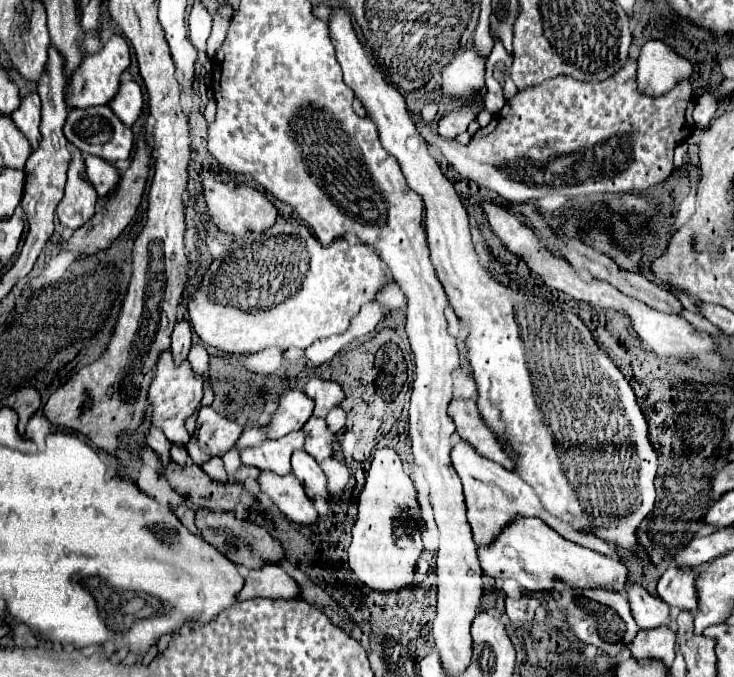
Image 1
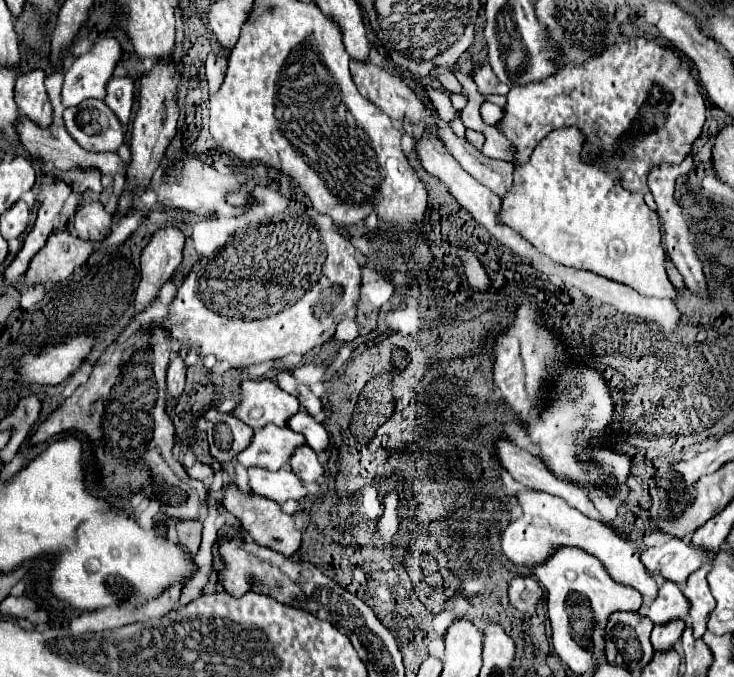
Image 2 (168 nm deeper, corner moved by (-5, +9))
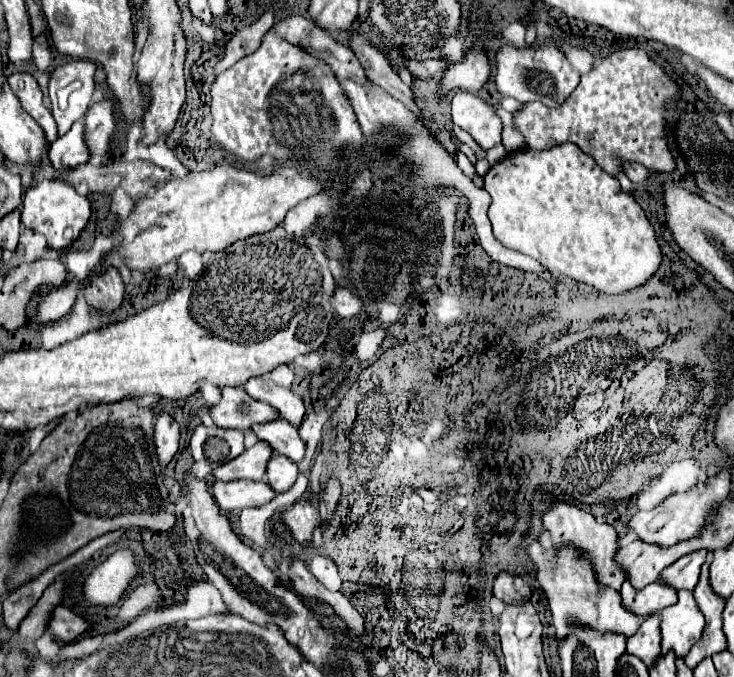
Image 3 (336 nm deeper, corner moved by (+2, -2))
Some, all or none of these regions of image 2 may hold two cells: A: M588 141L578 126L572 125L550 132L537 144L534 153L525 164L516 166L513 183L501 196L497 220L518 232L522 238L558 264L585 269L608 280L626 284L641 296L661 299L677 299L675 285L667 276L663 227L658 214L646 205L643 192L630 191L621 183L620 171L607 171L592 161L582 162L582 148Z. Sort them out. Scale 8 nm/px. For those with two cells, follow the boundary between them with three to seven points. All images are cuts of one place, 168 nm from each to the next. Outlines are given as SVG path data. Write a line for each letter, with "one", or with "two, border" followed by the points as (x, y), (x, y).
A: one

